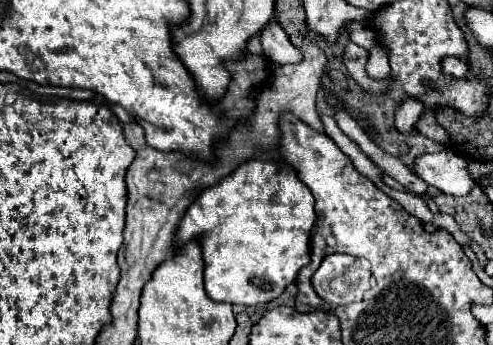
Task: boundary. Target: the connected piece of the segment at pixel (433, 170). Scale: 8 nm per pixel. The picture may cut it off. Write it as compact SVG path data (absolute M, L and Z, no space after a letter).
M452 148L418 156L414 160L414 172L430 186L452 196L466 196L476 184L468 174L466 160Z

